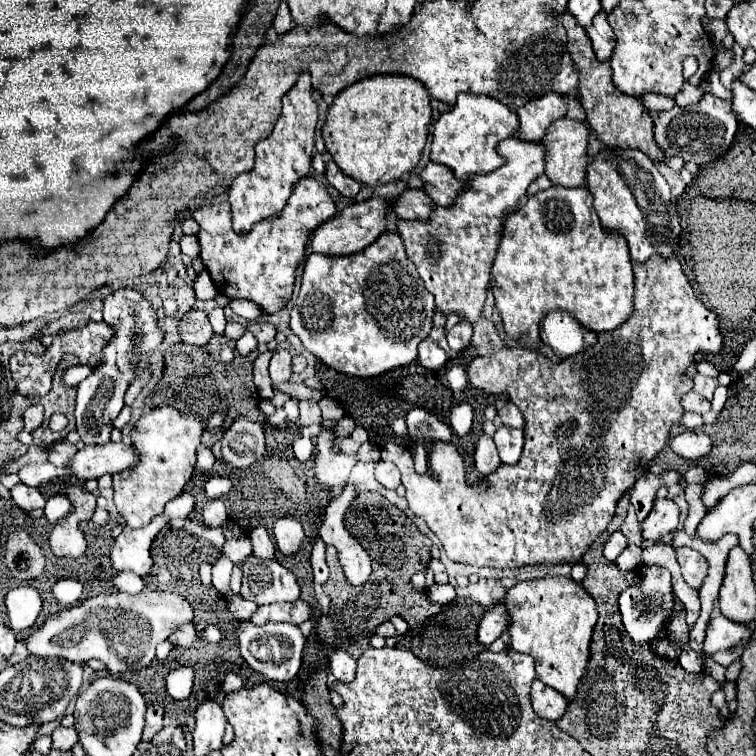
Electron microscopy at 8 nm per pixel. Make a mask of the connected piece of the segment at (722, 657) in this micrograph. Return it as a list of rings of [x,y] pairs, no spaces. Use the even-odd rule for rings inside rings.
[[[737,646],[735,650],[725,650],[725,652],[717,652],[715,656],[713,656],[713,660],[717,662],[717,664],[725,664],[725,668],[731,664],[731,662],[735,662],[735,660],[739,660],[739,656],[741,656],[741,652],[743,652],[743,648],[745,646]]]

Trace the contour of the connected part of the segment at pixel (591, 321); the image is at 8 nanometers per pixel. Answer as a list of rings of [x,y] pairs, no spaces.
[[[551,186],[531,196],[523,208],[513,212],[505,222],[503,240],[491,270],[491,290],[503,320],[505,334],[525,346],[541,344],[539,324],[551,310],[569,312],[585,328],[597,334],[621,326],[633,314],[633,280],[627,242],[623,236],[605,234],[593,208],[593,196],[585,186]]]

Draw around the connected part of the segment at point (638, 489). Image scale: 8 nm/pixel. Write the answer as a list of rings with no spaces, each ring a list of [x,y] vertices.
[[[667,470],[663,474],[643,474],[635,486],[629,490],[631,504],[637,512],[637,520],[643,522],[647,518],[647,512],[653,508],[653,500],[656,499],[657,488],[661,486],[673,486],[683,480],[683,474],[677,470]]]

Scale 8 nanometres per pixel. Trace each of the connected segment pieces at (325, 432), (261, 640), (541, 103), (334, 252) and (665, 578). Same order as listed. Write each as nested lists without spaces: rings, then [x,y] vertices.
[[[321,424],[321,432],[315,438],[315,456],[313,456],[315,480],[321,482],[321,488],[343,488],[353,468],[353,458],[339,456],[337,452],[333,452],[331,442],[333,432]]]
[[[241,622],[237,636],[239,636],[239,646],[241,646],[241,656],[245,658],[245,662],[255,672],[263,674],[267,680],[289,682],[299,672],[301,654],[303,654],[303,646],[305,646],[305,636],[301,634],[299,626],[277,624],[277,622],[267,622],[263,626],[255,626],[251,622]]]
[[[549,92],[537,100],[531,100],[517,110],[519,130],[515,136],[525,142],[539,142],[547,126],[557,118],[563,118],[565,112],[567,112],[567,104],[565,98],[559,94]]]
[[[367,200],[367,202],[359,202],[359,204],[351,204],[345,208],[345,212],[325,220],[317,232],[313,236],[309,236],[309,244],[305,246],[305,256],[309,254],[329,254],[329,256],[347,256],[347,254],[355,254],[361,252],[363,248],[367,248],[383,230],[385,230],[385,200]]]
[[[643,566],[641,576],[643,576],[641,584],[623,590],[619,596],[619,612],[623,616],[623,626],[629,632],[629,636],[633,636],[633,642],[651,642],[651,646],[655,646],[657,652],[663,652],[665,636],[661,624],[671,612],[673,596],[675,596],[671,586],[671,574],[667,568],[661,566]]]

